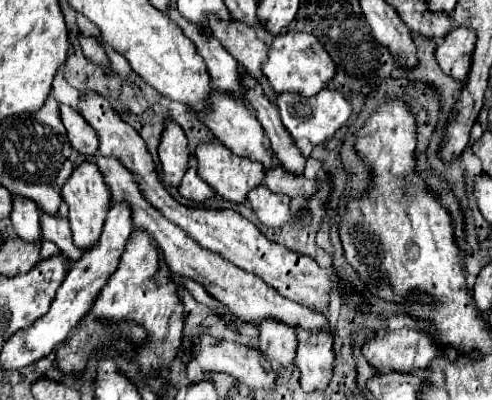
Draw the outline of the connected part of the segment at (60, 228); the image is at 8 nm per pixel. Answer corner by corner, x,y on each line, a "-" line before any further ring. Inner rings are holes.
41,214
41,232
43,232
43,238
45,240
51,240
59,246
59,250
69,258
69,260
79,260
85,252
79,250
75,244
73,244
73,238
71,238
71,228
67,224
67,218
61,218
61,216
47,216
47,214

